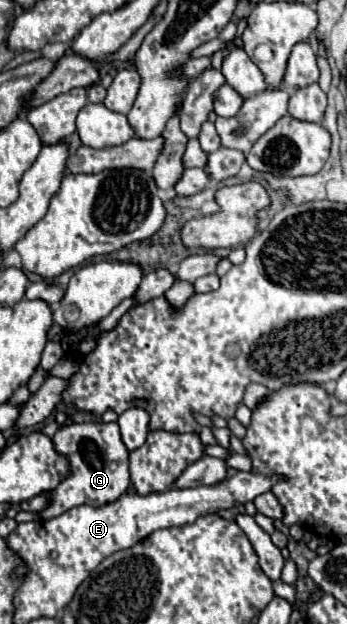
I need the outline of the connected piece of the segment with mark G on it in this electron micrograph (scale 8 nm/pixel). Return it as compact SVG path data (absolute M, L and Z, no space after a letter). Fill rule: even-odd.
M81 422L65 426L53 436L53 444L59 454L65 454L69 458L71 476L63 480L53 492L49 492L51 506L41 512L43 518L55 518L81 504L103 506L127 492L131 484L127 462L129 450L125 450L125 444L121 442L117 422Z

